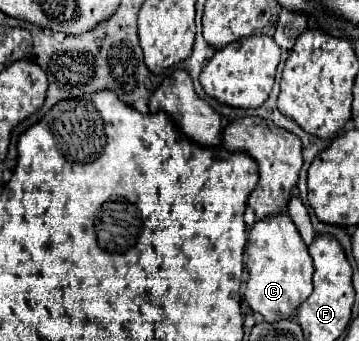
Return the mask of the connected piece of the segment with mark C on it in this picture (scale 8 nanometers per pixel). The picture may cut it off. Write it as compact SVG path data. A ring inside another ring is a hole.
M281 212L271 214L265 220L257 220L249 230L249 244L247 244L247 262L249 282L245 288L245 300L253 312L263 316L263 320L283 320L291 318L295 308L309 296L313 290L311 276L313 276L313 260L307 252L303 238L299 236L297 226L293 220Z

